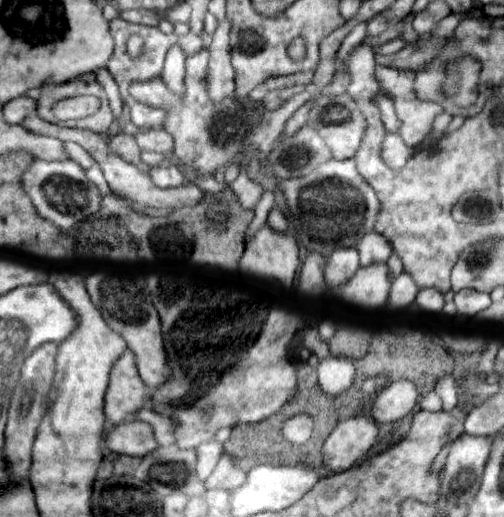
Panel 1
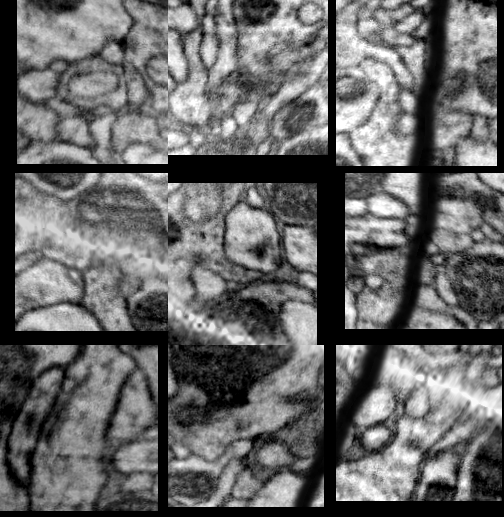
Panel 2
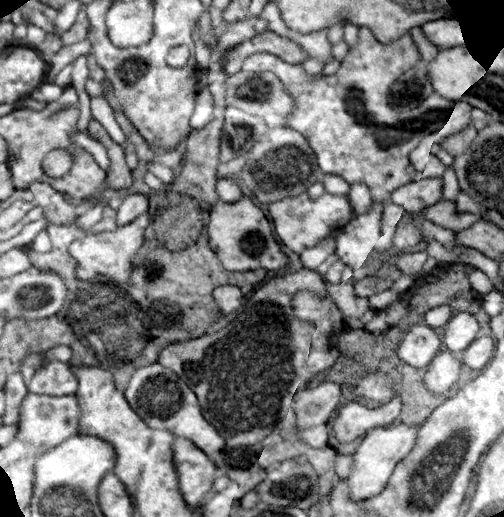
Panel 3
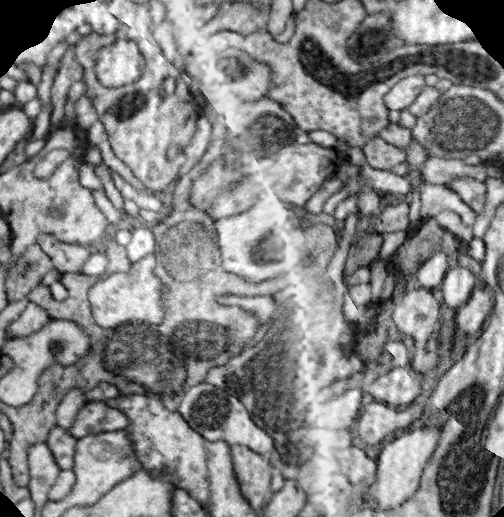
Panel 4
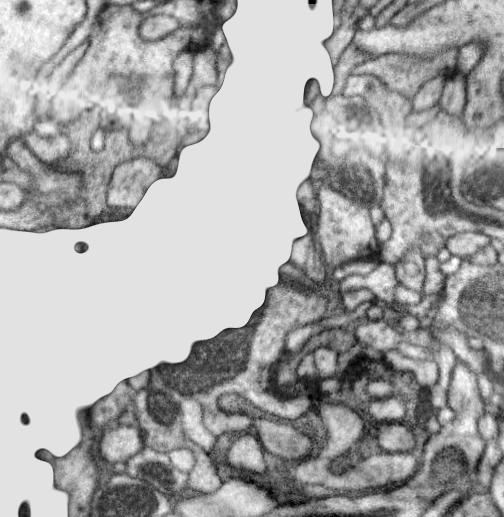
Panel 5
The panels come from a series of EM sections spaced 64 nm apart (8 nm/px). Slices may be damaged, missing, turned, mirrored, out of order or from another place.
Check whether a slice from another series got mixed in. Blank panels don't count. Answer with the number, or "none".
none

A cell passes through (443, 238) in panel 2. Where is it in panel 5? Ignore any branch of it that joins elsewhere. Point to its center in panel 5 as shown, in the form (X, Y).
(488, 256)

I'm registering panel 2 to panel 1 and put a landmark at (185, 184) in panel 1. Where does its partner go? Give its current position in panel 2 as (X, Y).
(182, 145)

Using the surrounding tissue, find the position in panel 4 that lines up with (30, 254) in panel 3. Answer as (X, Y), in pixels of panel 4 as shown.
(52, 303)

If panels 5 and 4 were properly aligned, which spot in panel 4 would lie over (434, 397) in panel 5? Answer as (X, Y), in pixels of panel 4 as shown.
(461, 228)

